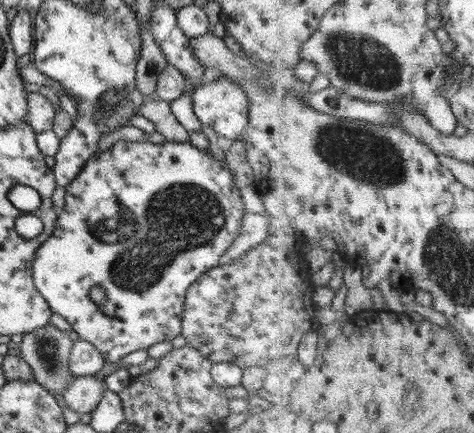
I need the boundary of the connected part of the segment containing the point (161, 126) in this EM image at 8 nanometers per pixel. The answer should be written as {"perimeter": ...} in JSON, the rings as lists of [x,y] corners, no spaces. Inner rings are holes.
{"perimeter":[[[156,98],[146,99],[137,114],[151,121],[154,131],[163,135],[165,142],[189,142],[187,131],[171,114],[169,103]]]}

